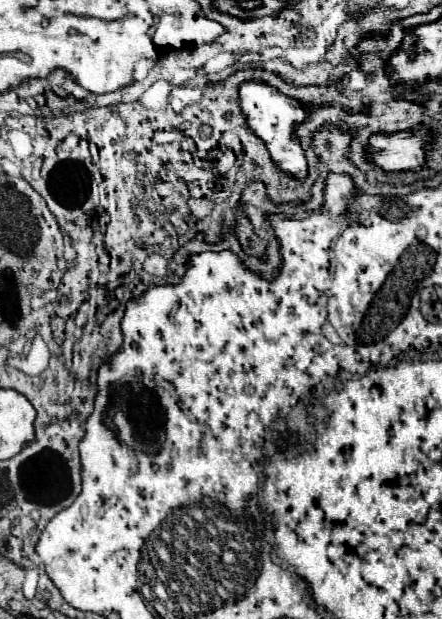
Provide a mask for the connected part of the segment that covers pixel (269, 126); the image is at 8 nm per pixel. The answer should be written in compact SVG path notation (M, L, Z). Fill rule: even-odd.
M243 83L239 89L241 97L241 109L247 117L247 125L253 129L257 137L261 137L267 143L267 149L271 151L271 157L281 165L283 171L289 171L297 175L299 179L305 179L307 167L305 167L305 155L299 147L299 141L293 133L295 123L301 123L307 115L307 109L303 109L297 101L281 95L279 91L263 85L263 83Z

